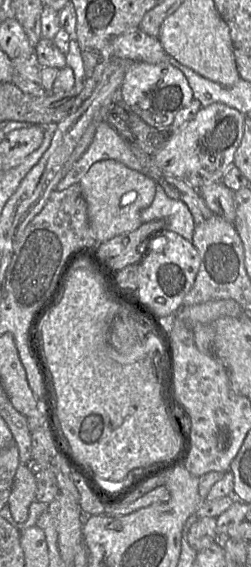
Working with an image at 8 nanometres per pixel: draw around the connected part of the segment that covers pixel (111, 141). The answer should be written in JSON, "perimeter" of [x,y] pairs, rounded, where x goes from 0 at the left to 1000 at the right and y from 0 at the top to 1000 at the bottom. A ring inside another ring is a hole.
{"perimeter":[[[394,215],[359,257],[251,307],[223,335],[251,335],[279,325],[319,319],[375,287],[422,280],[478,286],[578,309],[582,282],[602,277],[498,247],[434,217]],[[259,309],[267,310],[243,319]]]}

